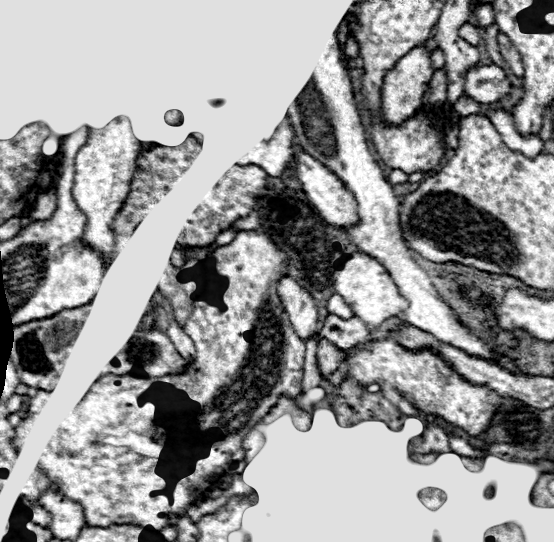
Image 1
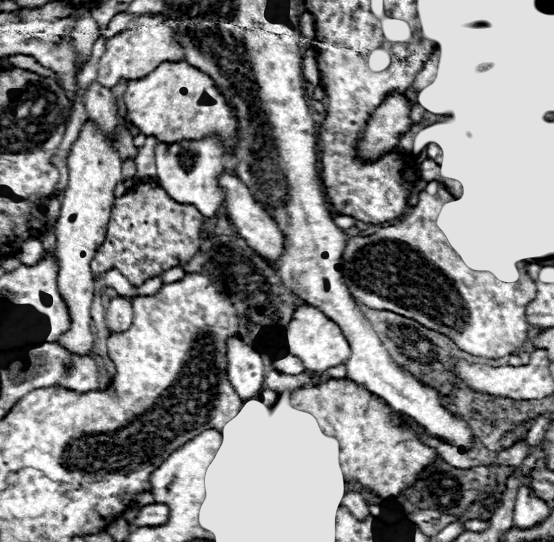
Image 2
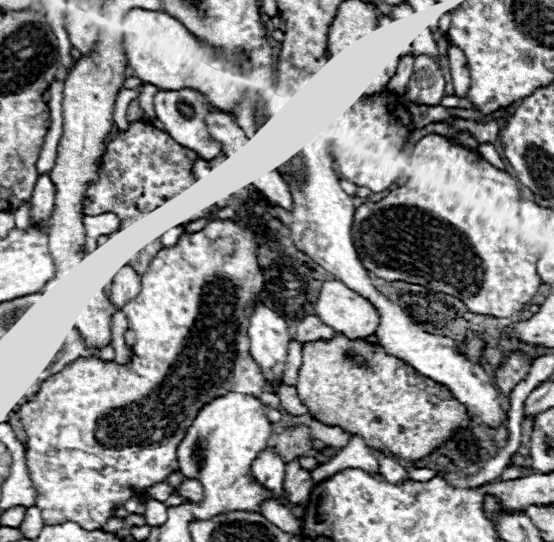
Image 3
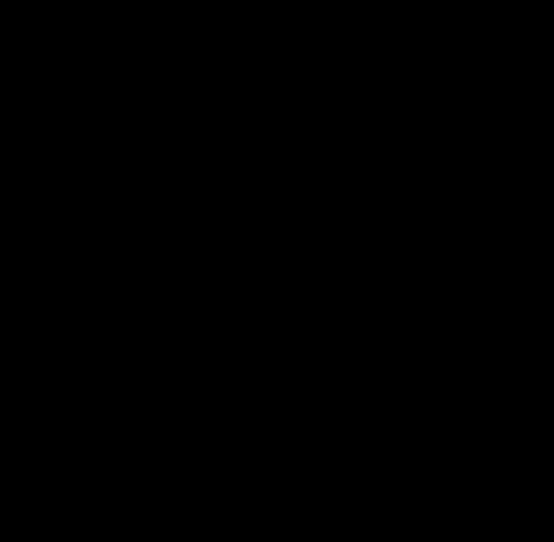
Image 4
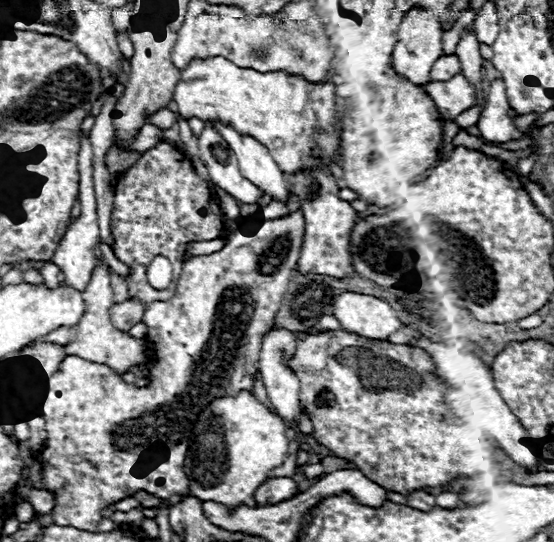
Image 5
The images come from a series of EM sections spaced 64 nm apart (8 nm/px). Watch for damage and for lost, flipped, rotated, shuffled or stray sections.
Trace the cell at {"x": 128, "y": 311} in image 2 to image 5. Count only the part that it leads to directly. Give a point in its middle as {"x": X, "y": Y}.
{"x": 124, "y": 316}

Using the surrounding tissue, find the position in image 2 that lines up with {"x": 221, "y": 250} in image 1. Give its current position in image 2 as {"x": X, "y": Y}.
{"x": 159, "y": 291}

